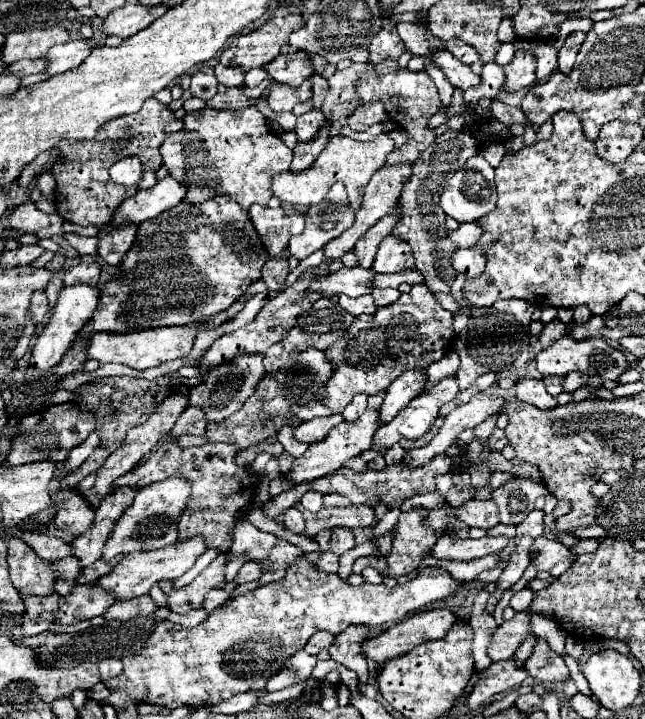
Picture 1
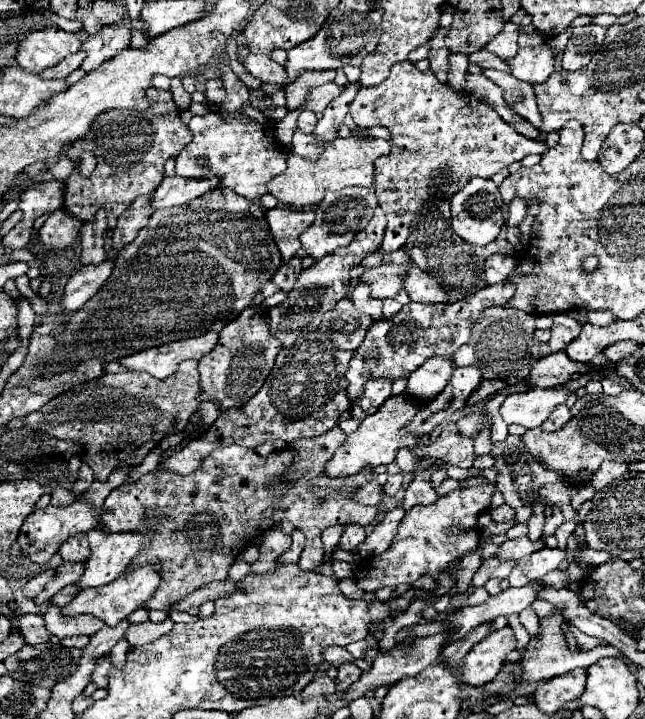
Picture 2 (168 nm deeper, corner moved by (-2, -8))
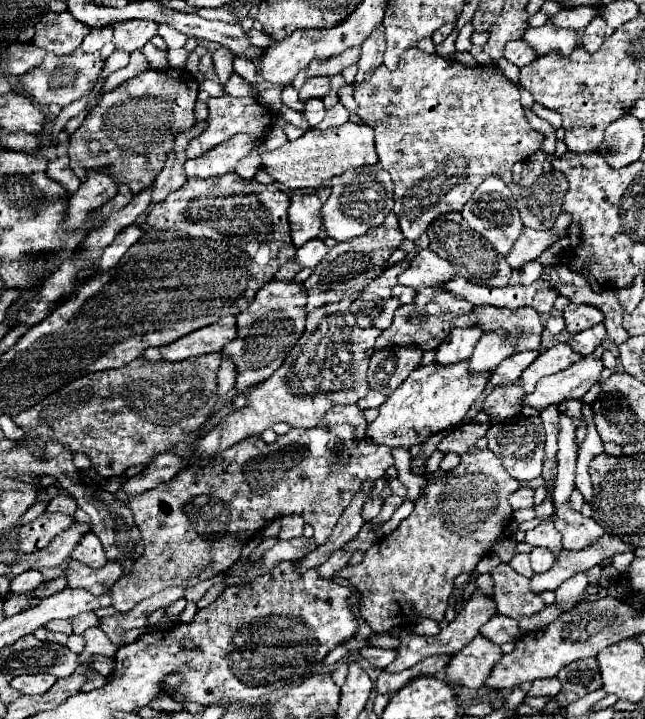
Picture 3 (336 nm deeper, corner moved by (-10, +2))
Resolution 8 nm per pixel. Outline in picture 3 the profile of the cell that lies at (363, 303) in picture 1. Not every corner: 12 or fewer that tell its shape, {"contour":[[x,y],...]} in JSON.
{"contour":[[410,261],[388,267],[382,277],[364,289],[391,298],[392,288],[397,285],[397,277],[408,269]]}

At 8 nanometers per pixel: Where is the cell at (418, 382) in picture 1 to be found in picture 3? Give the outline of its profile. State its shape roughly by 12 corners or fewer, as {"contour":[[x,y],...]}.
{"contour":[[450,329],[434,361],[454,365],[470,359],[484,329]]}

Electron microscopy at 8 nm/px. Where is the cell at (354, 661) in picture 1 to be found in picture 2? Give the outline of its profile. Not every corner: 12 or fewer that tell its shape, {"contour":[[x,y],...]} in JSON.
{"contour":[[342,663],[338,667],[338,691],[346,691],[362,675],[356,663]]}

